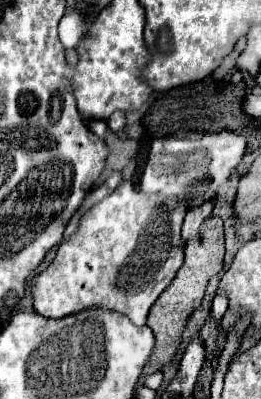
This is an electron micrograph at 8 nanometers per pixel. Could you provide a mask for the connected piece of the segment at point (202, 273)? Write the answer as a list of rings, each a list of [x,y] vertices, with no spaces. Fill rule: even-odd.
[[[208,218],[200,230],[200,236],[190,238],[186,242],[186,250],[184,250],[184,264],[178,270],[178,278],[174,278],[174,282],[170,282],[170,290],[166,290],[166,294],[162,294],[162,298],[158,298],[158,302],[150,308],[150,316],[148,316],[148,326],[152,328],[154,336],[156,336],[156,348],[154,354],[150,358],[150,362],[144,366],[144,374],[154,374],[160,372],[162,366],[170,364],[170,360],[174,358],[180,340],[182,340],[182,332],[186,328],[186,322],[190,318],[190,314],[200,306],[208,280],[212,276],[216,276],[222,270],[222,262],[224,262],[224,232],[222,232],[222,220],[220,218]]]

